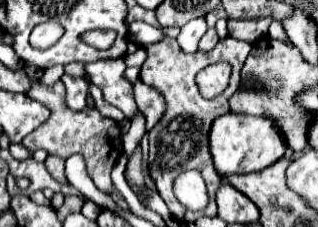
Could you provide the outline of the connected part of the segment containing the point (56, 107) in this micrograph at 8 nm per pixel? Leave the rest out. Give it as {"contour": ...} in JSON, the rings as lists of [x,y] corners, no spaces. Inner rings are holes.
{"contour":[[[25,65],[25,71],[35,79],[35,83],[27,91],[27,95],[35,101],[45,103],[47,109],[51,111],[51,117],[21,141],[25,145],[25,149],[29,149],[31,153],[35,153],[37,149],[47,149],[51,155],[57,155],[57,157],[69,157],[73,153],[81,153],[85,157],[87,173],[93,179],[93,183],[105,193],[111,193],[111,195],[117,193],[117,189],[111,181],[111,169],[113,169],[115,161],[119,159],[119,155],[123,153],[121,129],[115,129],[117,123],[113,119],[103,117],[97,109],[85,107],[83,111],[71,111],[65,105],[66,90],[63,81],[57,81],[53,87],[47,87],[39,81],[39,77],[43,75],[43,70],[35,69],[33,65]]]}

